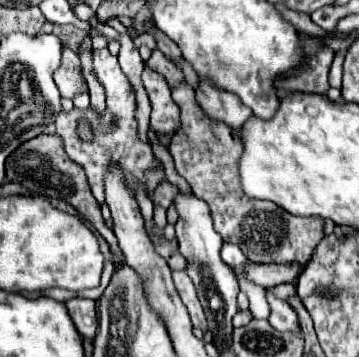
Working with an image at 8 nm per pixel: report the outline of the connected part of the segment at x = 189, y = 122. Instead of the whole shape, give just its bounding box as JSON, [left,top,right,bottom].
[168,81,324,265]

